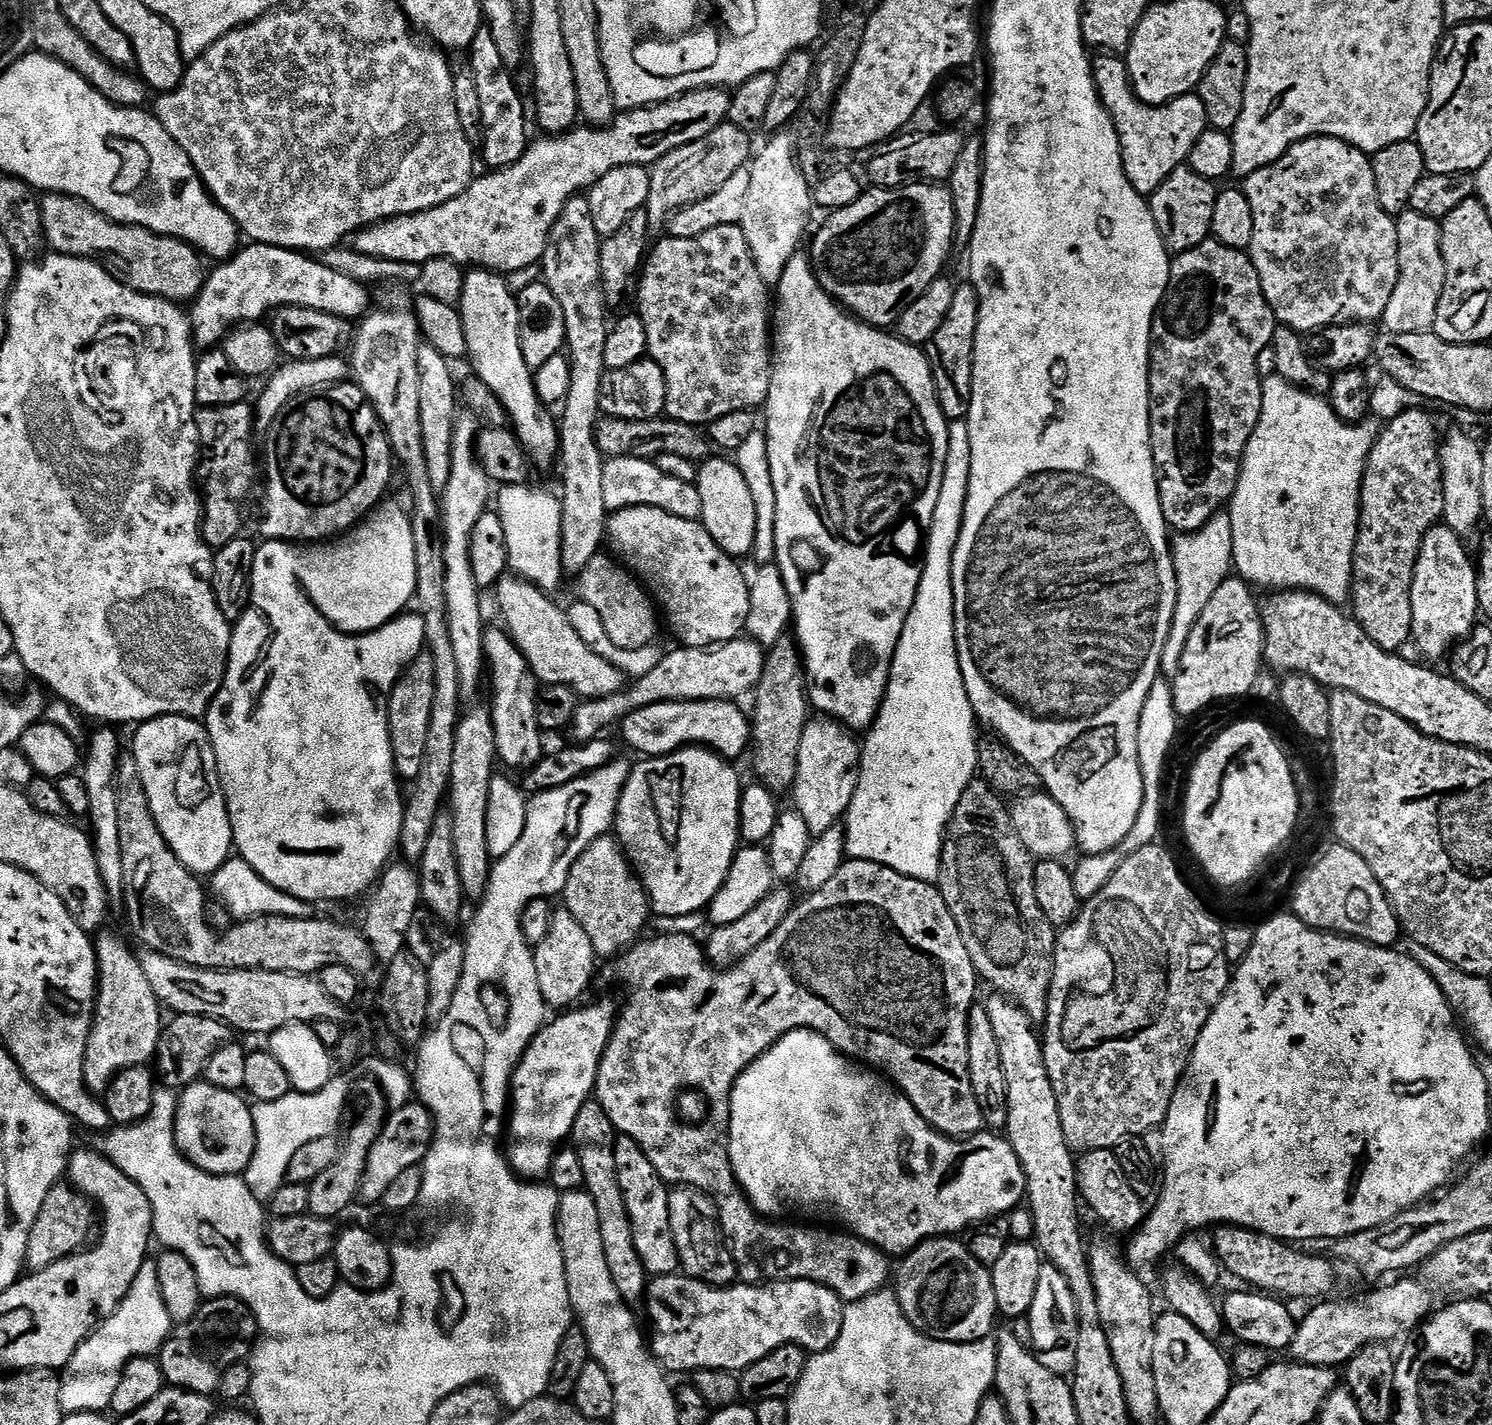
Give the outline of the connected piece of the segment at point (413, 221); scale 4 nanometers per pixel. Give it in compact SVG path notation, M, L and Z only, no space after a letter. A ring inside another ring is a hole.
M699 88L693 92L676 96L672 100L664 100L661 104L650 104L647 108L629 108L621 111L613 119L612 123L607 126L577 126L571 132L561 132L549 135L547 138L540 138L544 140L533 139L529 143L527 150L522 154L522 158L518 158L518 162L514 162L508 168L485 171L485 176L477 175L472 183L469 184L468 189L462 194L450 198L450 202L439 204L430 210L415 212L412 216L395 216L389 220L380 220L377 224L369 226L369 228L360 229L354 237L354 248L357 252L361 252L364 255L369 255L372 258L386 259L390 262L424 265L430 262L431 259L450 259L461 266L471 266L476 270L484 269L497 274L520 272L523 268L530 267L531 264L539 265L544 259L544 251L546 250L546 242L550 238L550 230L554 226L554 222L558 222L558 214L562 214L562 206L566 206L566 202L570 202L572 196L587 193L608 171L612 171L616 167L634 166L635 164L651 166L666 154L670 154L670 150L678 150L678 146L686 146L690 142L698 142L698 138L706 138L706 134L710 134L710 130L714 130L717 126L727 121L731 101L731 95L725 89Z

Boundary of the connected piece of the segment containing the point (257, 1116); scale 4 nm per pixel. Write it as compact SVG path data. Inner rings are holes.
M333 1078L328 1085L317 1092L293 1090L288 1093L286 1098L278 1098L278 1102L257 1103L252 1108L252 1117L256 1127L256 1149L254 1158L250 1160L250 1166L242 1173L242 1178L246 1182L250 1194L254 1194L254 1198L258 1198L262 1202L271 1201L273 1194L286 1182L290 1158L294 1158L294 1154L298 1154L298 1150L302 1150L302 1146L306 1146L306 1142L314 1142L314 1138L326 1138L333 1135L337 1131L335 1128L339 1126L340 1119L344 1116L344 1107L347 1104L350 1104L348 1084L340 1078Z

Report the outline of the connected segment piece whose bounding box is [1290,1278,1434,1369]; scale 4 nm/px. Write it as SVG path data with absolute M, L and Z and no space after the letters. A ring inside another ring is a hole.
M1400 1278L1397 1284L1392 1284L1389 1288L1380 1288L1377 1292L1372 1292L1369 1294L1365 1300L1336 1300L1337 1298L1328 1298L1323 1302L1317 1303L1315 1306L1309 1307L1312 1308L1308 1313L1305 1314L1304 1320L1299 1321L1298 1327L1296 1329L1296 1337L1294 1338L1294 1342L1292 1343L1292 1347L1290 1349L1291 1359L1293 1361L1309 1364L1310 1366L1322 1366L1323 1368L1334 1368L1339 1369L1341 1366L1347 1365L1349 1360L1353 1360L1367 1344L1379 1344L1381 1342L1392 1342L1392 1339L1395 1336L1400 1336L1403 1332L1408 1332L1411 1328L1419 1329L1421 1325L1425 1323L1433 1315L1434 1307L1432 1308L1432 1294L1434 1295L1433 1289L1429 1287L1427 1283L1423 1279L1417 1278L1417 1280L1404 1280L1408 1278Z

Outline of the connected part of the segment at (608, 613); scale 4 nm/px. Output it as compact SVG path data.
M608 554L590 558L586 570L582 570L580 575L575 577L574 584L580 591L579 603L589 604L594 606L594 610L598 610L598 618L602 618L602 626L606 626L610 642L618 642L618 646L623 648L641 648L657 639L656 631L662 628L658 619L657 605L648 589L624 567L621 561Z

